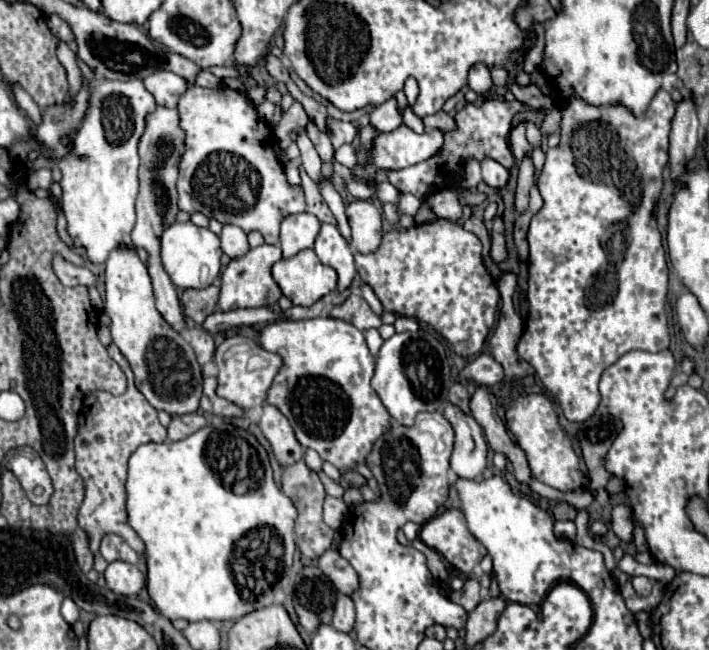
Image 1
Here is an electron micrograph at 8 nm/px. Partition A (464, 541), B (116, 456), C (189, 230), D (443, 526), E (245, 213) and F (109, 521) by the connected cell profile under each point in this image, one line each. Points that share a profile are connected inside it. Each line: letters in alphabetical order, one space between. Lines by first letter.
A D
B F
C
E

